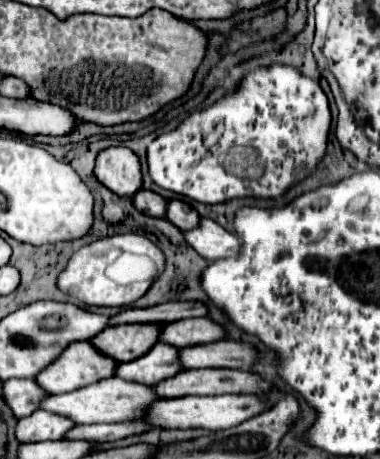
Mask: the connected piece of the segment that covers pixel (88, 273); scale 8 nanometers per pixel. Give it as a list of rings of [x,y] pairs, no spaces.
[[[118,234],[118,236],[102,238],[102,240],[96,240],[88,246],[82,246],[70,258],[68,266],[58,276],[58,288],[62,292],[82,300],[84,304],[90,304],[90,306],[120,306],[120,308],[124,308],[124,306],[136,302],[138,298],[144,296],[144,292],[148,292],[152,282],[112,282],[106,276],[106,268],[124,252],[146,254],[158,264],[158,268],[164,268],[164,252],[158,250],[158,246],[154,242],[150,242],[148,238],[144,238],[140,234]]]

